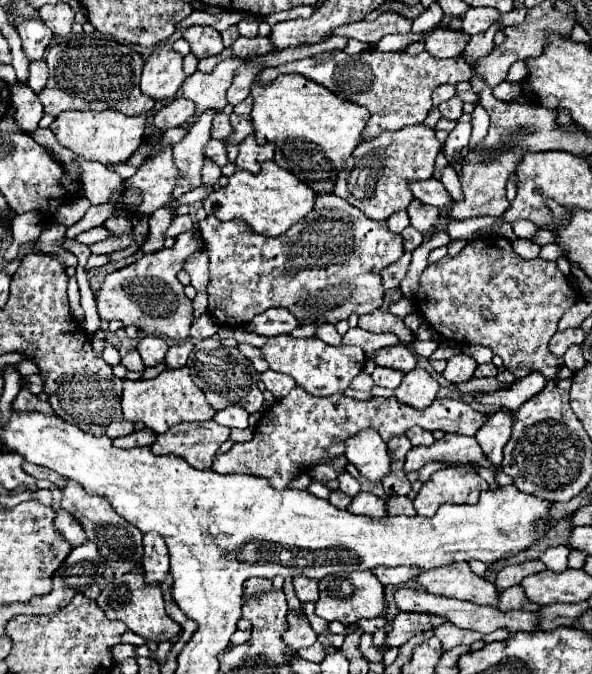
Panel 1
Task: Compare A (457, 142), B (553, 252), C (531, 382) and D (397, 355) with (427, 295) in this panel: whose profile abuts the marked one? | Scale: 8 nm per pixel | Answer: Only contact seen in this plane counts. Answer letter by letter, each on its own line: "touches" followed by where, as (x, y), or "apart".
A: apart
B: touches (546, 259)
C: touches (532, 373)
D: apart

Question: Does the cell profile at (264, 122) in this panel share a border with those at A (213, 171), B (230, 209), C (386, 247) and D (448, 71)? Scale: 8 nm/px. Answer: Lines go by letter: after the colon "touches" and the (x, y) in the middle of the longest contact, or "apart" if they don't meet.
A: apart
B: touches (295, 175)
C: touches (324, 192)
D: touches (329, 91)

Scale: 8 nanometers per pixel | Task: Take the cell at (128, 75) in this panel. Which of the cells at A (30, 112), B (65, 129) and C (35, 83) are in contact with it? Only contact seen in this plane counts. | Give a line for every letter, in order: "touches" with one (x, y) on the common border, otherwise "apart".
A: touches (40, 102)
B: touches (102, 110)
C: touches (47, 76)

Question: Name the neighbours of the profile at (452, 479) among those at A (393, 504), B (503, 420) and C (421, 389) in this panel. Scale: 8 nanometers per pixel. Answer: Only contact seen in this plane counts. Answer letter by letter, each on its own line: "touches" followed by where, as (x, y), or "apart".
A: touches (414, 507)
B: touches (483, 479)
C: apart

